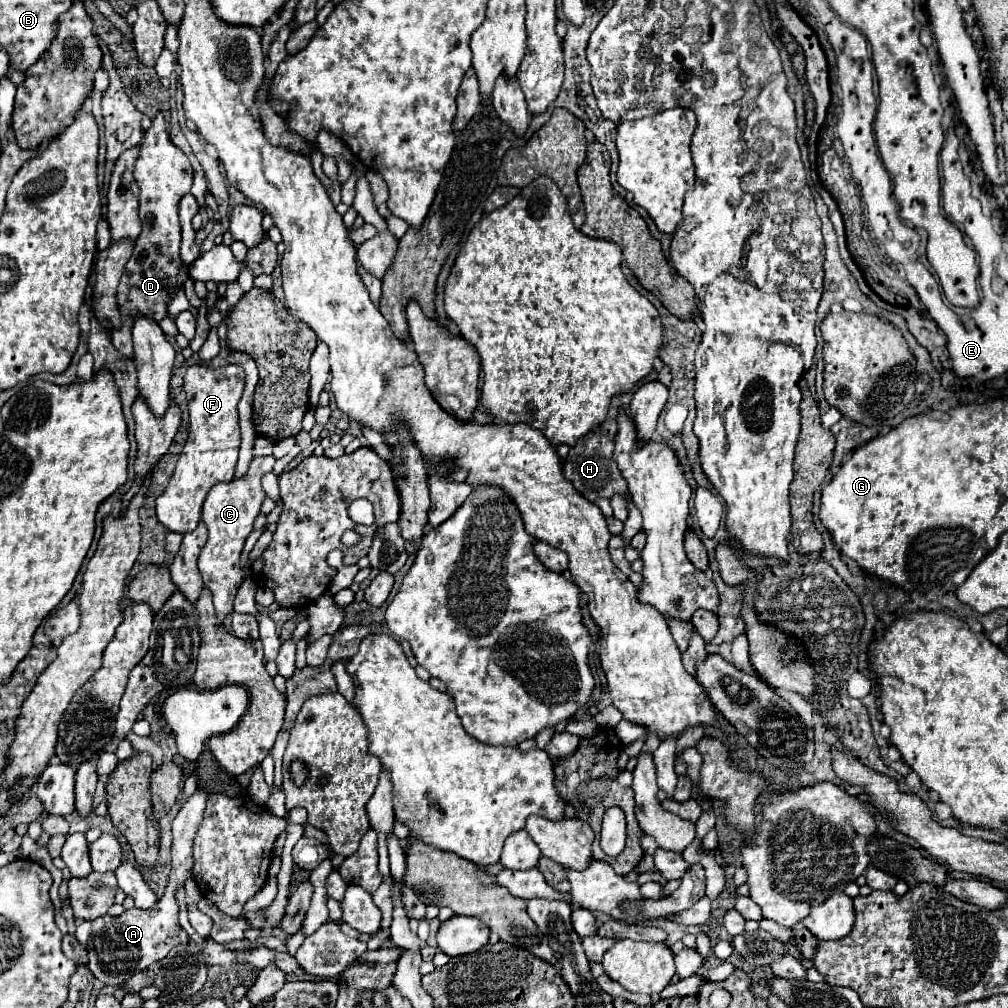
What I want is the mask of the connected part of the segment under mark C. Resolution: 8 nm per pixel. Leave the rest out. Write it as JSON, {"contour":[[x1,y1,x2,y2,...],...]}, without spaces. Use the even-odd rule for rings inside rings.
{"contour":[[275,456,253,458,245,478,227,484,215,484,203,504,203,522,209,530,209,538,199,556,199,572,203,576,205,586,211,590,217,624,223,624,225,616,233,612,235,594,243,584,243,580,249,576,249,572,243,570,241,566,241,552,247,536,253,530,253,522,257,514,261,512,261,504,265,500,265,492,261,488,261,476,271,472,273,464,275,464]]}

